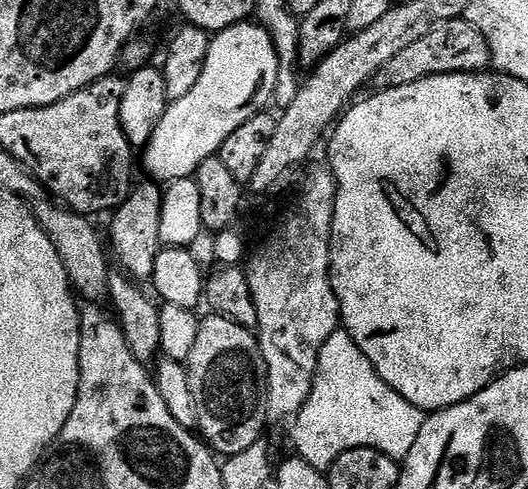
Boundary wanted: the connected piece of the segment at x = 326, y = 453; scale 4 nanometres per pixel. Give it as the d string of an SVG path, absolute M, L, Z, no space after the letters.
M343 328L332 334L323 344L317 361L317 371L313 374L313 387L303 404L303 408L292 419L293 446L296 457L307 460L311 468L328 472L336 458L351 449L375 449L398 460L404 460L411 448L415 448L415 440L419 440L419 432L423 428L427 414L415 404L403 400L395 388L391 388L375 372L371 360L363 356L363 352L351 340L351 336Z

